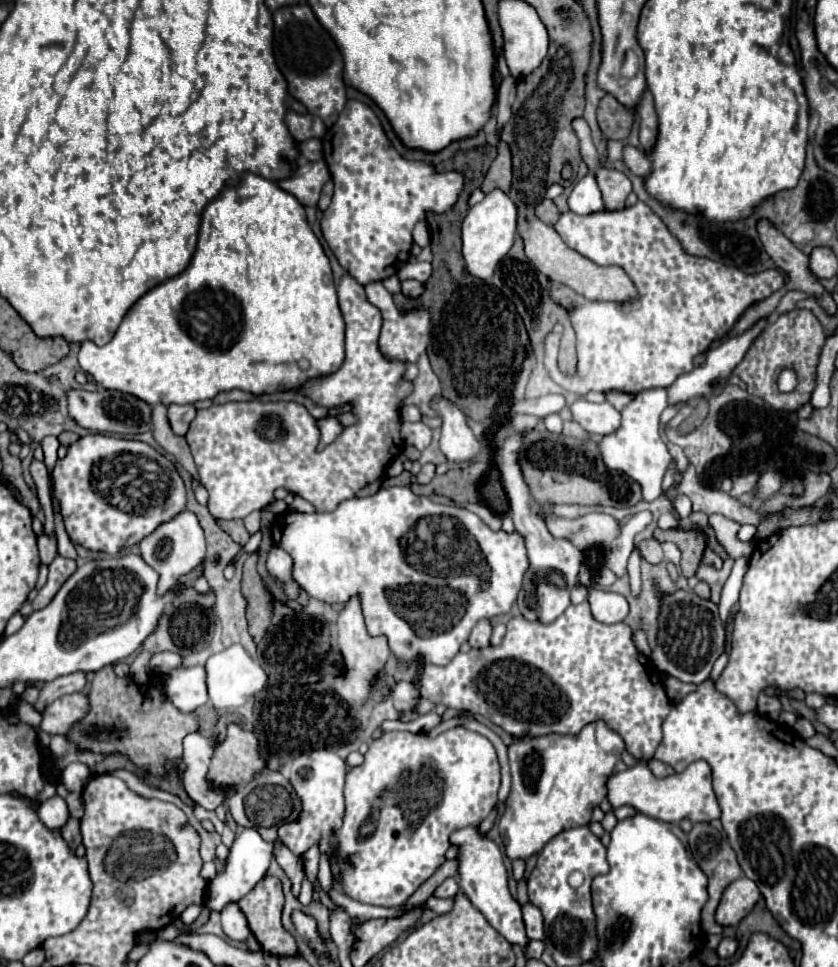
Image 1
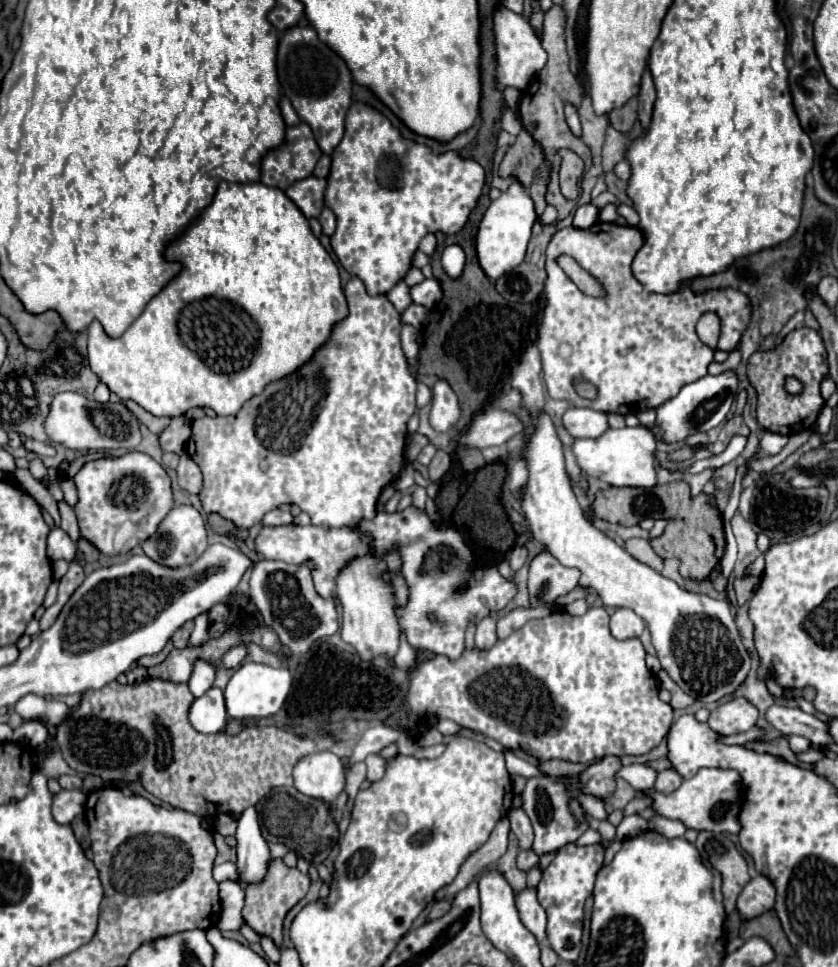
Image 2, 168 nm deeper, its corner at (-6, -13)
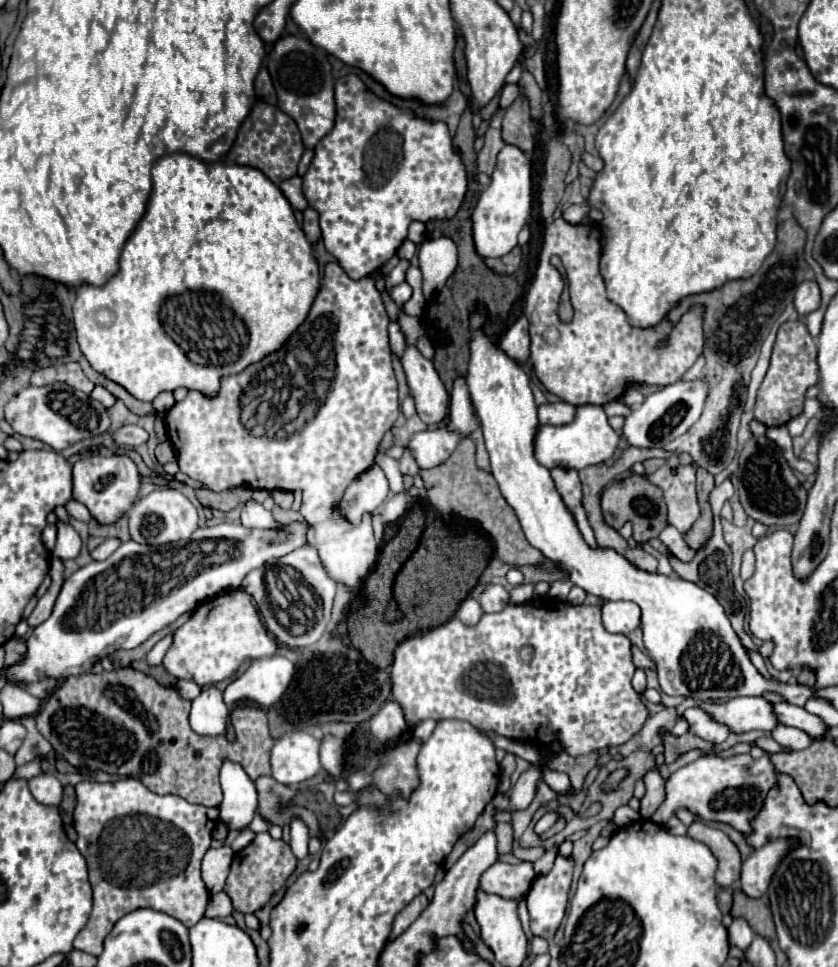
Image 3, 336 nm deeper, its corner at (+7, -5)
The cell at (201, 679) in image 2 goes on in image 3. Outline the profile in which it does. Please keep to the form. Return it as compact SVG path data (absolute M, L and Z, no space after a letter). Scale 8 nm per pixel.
M181 679L181 681L177 681L177 691L179 691L179 695L181 695L183 699L193 701L193 699L201 693L201 687L195 685L193 681L185 681L185 679Z

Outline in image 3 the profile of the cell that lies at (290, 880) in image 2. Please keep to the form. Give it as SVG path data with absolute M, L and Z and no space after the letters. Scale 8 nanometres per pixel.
M257 833L251 845L235 853L235 859L231 863L231 871L229 871L223 891L231 897L233 907L237 911L255 913L287 881L287 877L295 871L295 865L297 865L297 859L291 853L291 847L283 839L273 839L269 833Z

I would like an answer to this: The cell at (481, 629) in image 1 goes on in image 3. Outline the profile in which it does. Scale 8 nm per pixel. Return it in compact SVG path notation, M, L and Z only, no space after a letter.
M467 597L461 605L459 605L459 611L455 613L465 625L475 625L479 619L481 619L481 615L483 615L483 609L481 609L481 605L473 599L473 597Z

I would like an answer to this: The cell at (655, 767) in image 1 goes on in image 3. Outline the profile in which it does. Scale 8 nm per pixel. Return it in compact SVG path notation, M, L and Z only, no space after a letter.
M660 753L656 757L657 768L650 770L647 775L645 775L645 797L641 799L641 817L643 819L649 819L655 809L663 803L665 799L665 781L663 777L659 775L658 767L664 764L665 759L663 753Z

